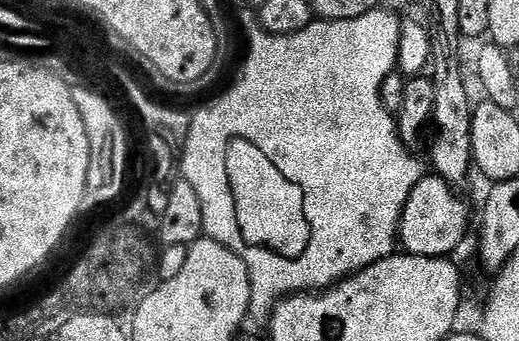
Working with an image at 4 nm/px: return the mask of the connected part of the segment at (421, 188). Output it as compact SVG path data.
M433 173L423 174L421 181L412 189L408 205L404 205L402 220L398 226L400 247L407 255L420 257L450 257L462 243L470 227L470 213L460 201L451 184Z

